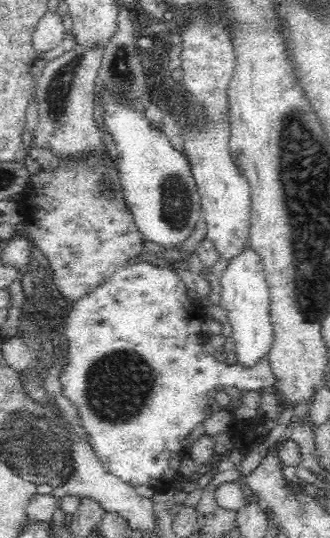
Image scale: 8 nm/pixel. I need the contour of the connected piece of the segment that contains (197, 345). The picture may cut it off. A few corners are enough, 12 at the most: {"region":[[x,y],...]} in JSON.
{"region":[[165,263],[117,267],[65,320],[59,374],[123,483],[174,484],[217,389]]}

